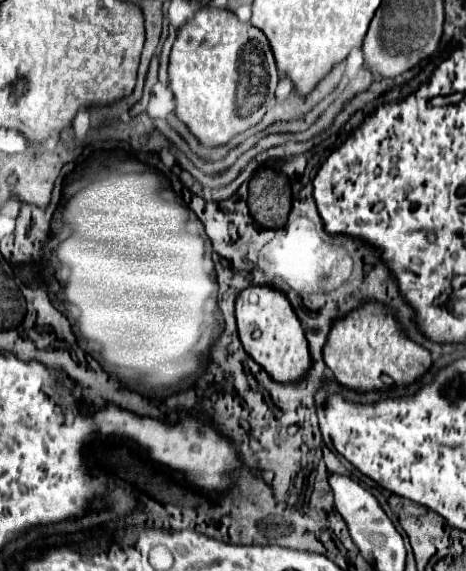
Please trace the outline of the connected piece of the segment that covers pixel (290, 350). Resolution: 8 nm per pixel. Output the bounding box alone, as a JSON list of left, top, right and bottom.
[235,287,311,383]

